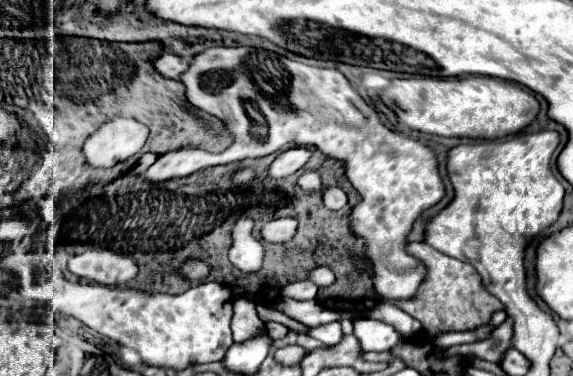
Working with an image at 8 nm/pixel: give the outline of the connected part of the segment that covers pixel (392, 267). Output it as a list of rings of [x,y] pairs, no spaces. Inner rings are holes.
[[[243,46],[209,48],[201,52],[197,58],[193,58],[193,68],[189,68],[189,72],[181,76],[181,80],[187,86],[187,100],[195,108],[201,108],[207,114],[221,118],[227,124],[227,132],[233,134],[233,144],[221,154],[207,154],[197,148],[169,150],[157,156],[157,160],[145,170],[145,178],[153,182],[161,182],[169,178],[183,178],[199,170],[211,168],[211,166],[241,162],[247,158],[263,158],[267,154],[281,150],[283,146],[289,146],[291,142],[303,144],[303,146],[315,146],[313,138],[317,136],[319,138],[317,148],[321,148],[327,158],[337,158],[345,164],[347,178],[351,180],[351,184],[363,198],[353,208],[351,224],[353,224],[355,236],[365,240],[367,258],[373,262],[375,292],[387,300],[413,300],[415,298],[417,288],[427,278],[427,270],[421,264],[421,260],[405,252],[407,236],[411,234],[415,220],[425,210],[439,204],[441,198],[445,196],[445,186],[439,176],[439,164],[437,164],[435,152],[429,146],[423,146],[417,140],[411,140],[403,134],[395,134],[393,130],[383,126],[379,120],[379,114],[353,90],[351,82],[339,70],[305,66],[301,62],[293,62],[283,56],[277,56],[275,52],[269,52],[269,50],[243,48]],[[275,94],[287,94],[287,98],[279,100]]]

